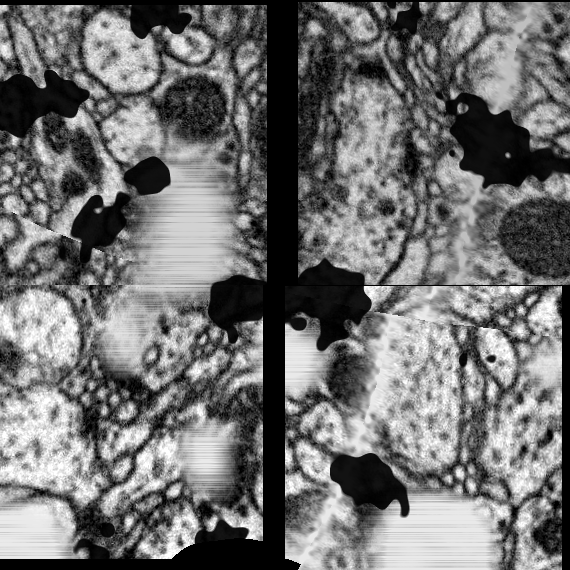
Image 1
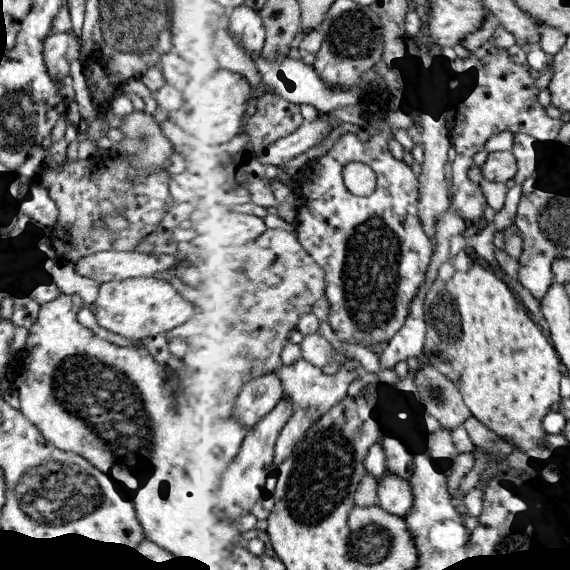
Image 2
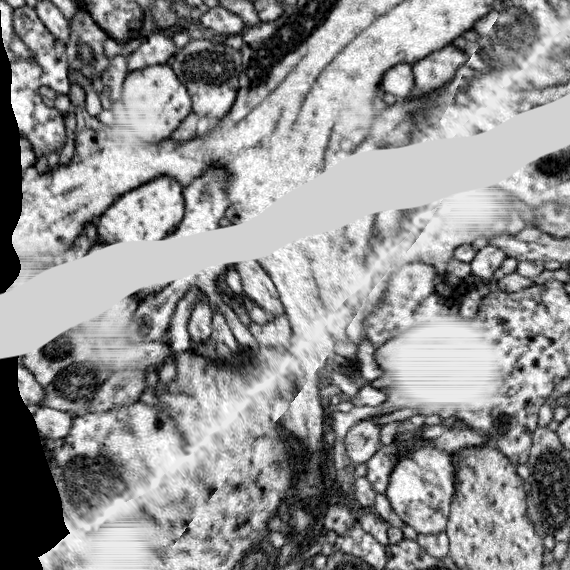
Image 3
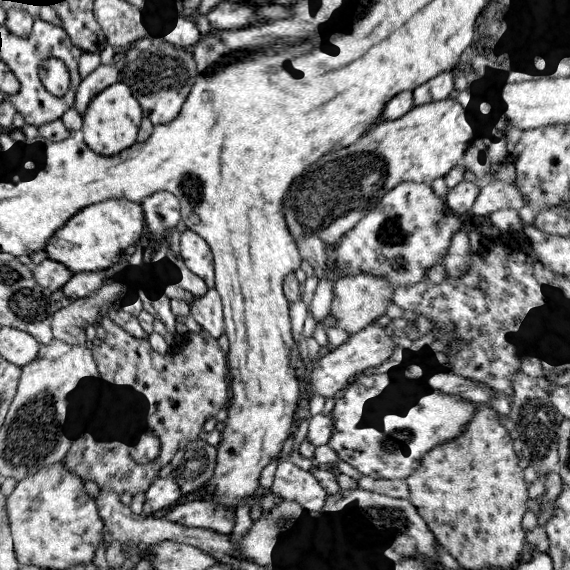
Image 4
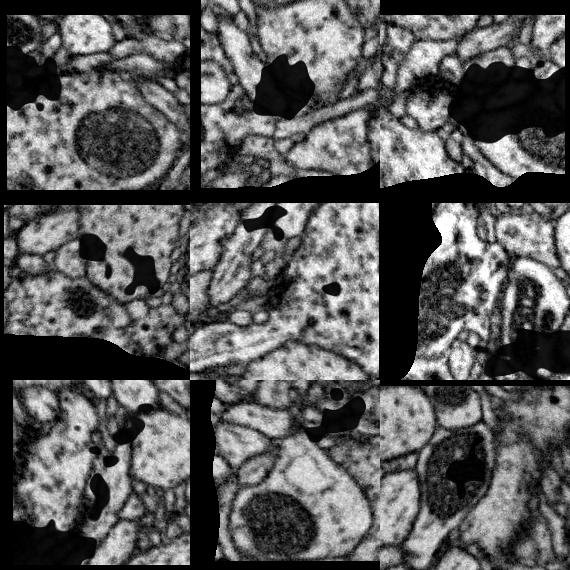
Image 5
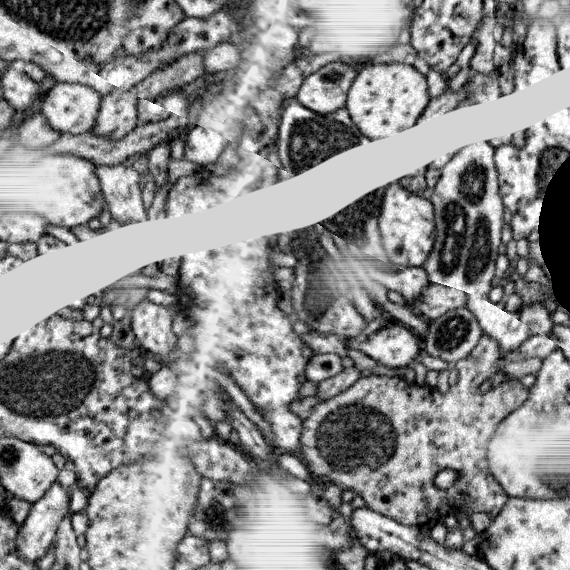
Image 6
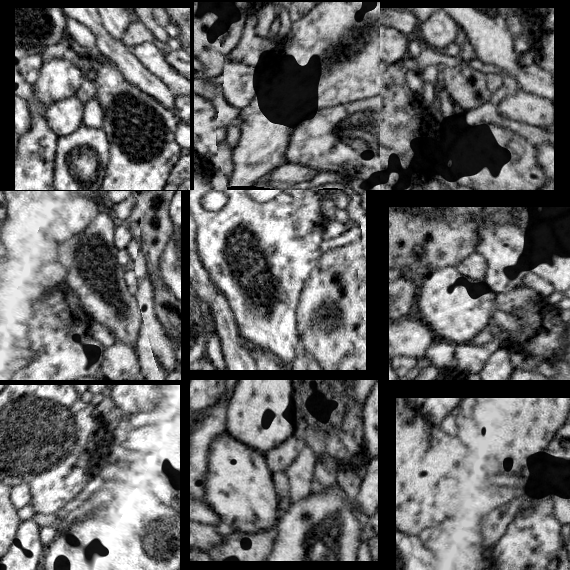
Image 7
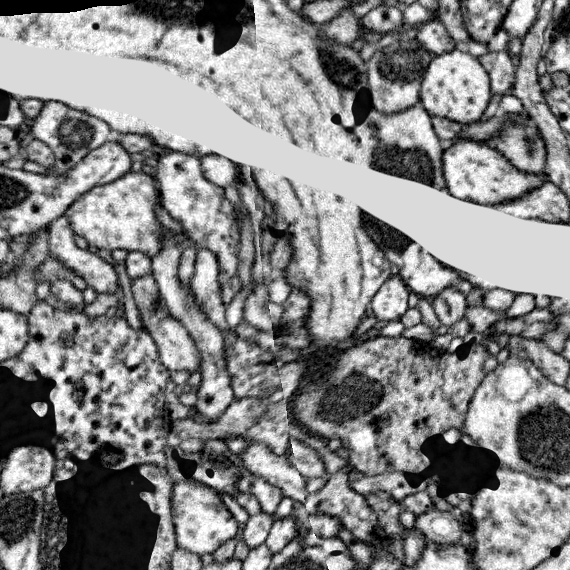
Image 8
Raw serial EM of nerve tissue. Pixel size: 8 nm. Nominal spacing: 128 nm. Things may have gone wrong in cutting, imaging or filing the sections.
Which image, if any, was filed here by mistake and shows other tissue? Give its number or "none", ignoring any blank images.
none

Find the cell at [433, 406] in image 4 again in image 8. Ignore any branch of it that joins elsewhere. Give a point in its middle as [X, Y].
[202, 524]

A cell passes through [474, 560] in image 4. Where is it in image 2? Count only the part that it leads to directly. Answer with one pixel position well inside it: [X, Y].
[481, 339]

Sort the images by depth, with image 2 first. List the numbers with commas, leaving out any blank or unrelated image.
2, 7, 1, 6, 5, 8, 3, 4

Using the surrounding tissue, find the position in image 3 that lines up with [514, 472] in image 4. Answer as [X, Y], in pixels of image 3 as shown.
[528, 522]

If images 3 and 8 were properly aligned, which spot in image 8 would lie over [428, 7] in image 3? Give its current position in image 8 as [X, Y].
[174, 63]

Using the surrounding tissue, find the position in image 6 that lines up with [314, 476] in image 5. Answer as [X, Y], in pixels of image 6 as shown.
[539, 415]

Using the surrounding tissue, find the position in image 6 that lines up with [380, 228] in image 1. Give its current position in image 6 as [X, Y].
[236, 340]

